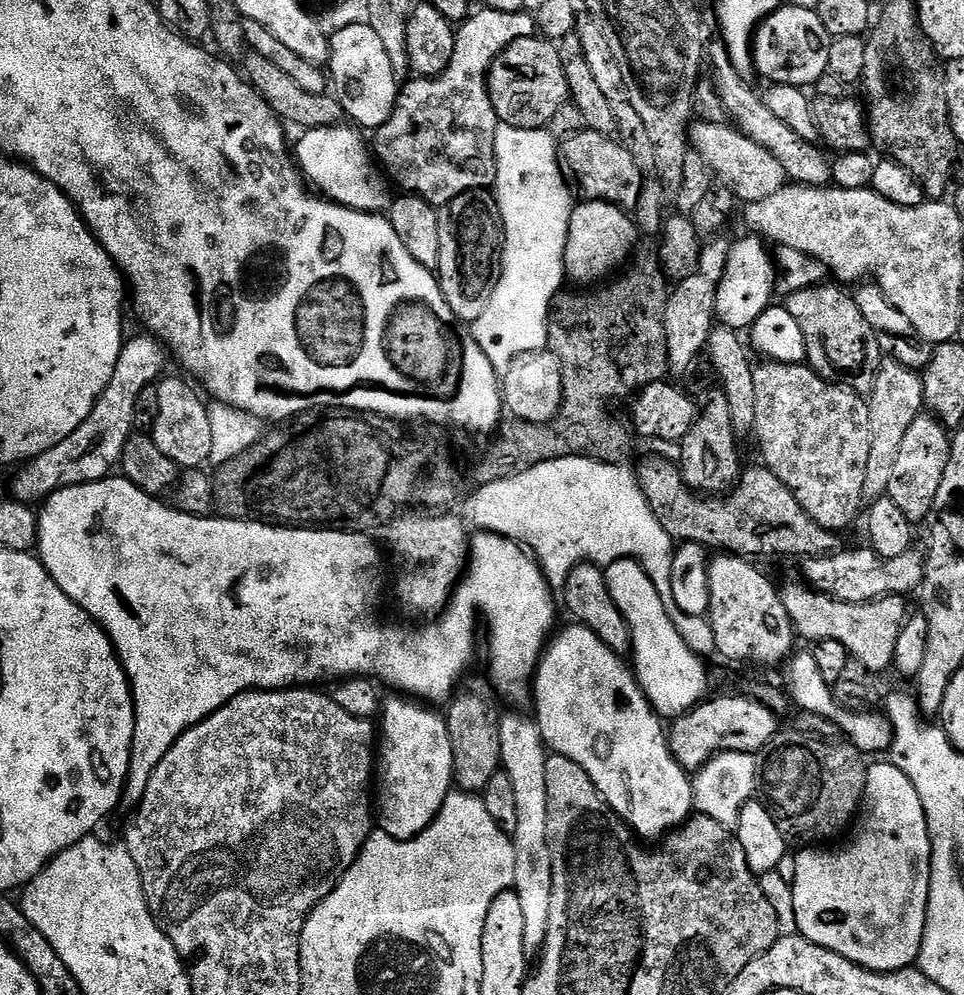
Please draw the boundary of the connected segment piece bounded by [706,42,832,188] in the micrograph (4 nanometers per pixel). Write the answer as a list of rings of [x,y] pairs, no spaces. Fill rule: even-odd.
[[[716,42],[713,48],[711,45],[707,49],[706,56],[710,61],[710,68],[712,64],[713,70],[716,71],[716,76],[714,75],[716,93],[720,96],[727,119],[740,129],[740,133],[743,136],[749,136],[754,142],[758,142],[758,146],[770,150],[770,154],[774,154],[774,158],[778,158],[778,162],[782,162],[784,175],[792,184],[802,184],[806,188],[822,188],[831,185],[832,165],[829,157],[824,157],[825,153],[815,143],[800,138],[794,130],[790,130],[790,127],[786,126],[785,122],[776,118],[766,108],[761,93],[759,91],[756,93],[748,85],[749,81],[740,76],[738,70],[734,70],[724,43]]]

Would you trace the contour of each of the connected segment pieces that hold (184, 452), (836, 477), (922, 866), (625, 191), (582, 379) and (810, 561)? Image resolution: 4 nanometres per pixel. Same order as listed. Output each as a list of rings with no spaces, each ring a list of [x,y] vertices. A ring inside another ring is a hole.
[[[161,379],[155,385],[158,390],[158,418],[150,429],[152,441],[158,446],[158,450],[162,450],[162,454],[166,454],[166,458],[173,460],[181,470],[203,469],[204,463],[207,465],[212,459],[209,405],[200,401],[201,393],[187,379],[168,379]]]
[[[760,362],[753,367],[754,374],[754,437],[760,443],[760,456],[763,467],[769,468],[781,482],[787,486],[798,498],[802,510],[818,522],[826,530],[837,534],[843,533],[843,528],[848,528],[856,520],[856,515],[861,515],[862,505],[865,503],[862,494],[862,482],[866,482],[866,461],[870,459],[870,410],[868,409],[867,399],[861,393],[855,392],[853,388],[846,388],[843,384],[829,384],[822,379],[814,369],[807,363],[803,364],[777,364],[775,362]]]
[[[890,762],[868,764],[868,781],[855,828],[852,841],[833,852],[827,852],[824,846],[808,846],[797,854],[796,865],[791,869],[797,933],[872,972],[913,967],[920,959],[928,917],[932,843],[926,826],[926,810],[922,810],[922,798],[918,798],[914,782],[910,782],[898,766]]]
[[[581,130],[561,139],[558,151],[565,180],[585,201],[601,200],[623,210],[636,209],[646,176],[618,139]]]
[[[652,242],[644,243],[632,252],[630,263],[613,284],[608,282],[595,290],[564,290],[552,299],[552,309],[548,312],[548,348],[558,358],[564,371],[564,401],[554,419],[545,424],[531,424],[515,418],[501,423],[491,445],[500,448],[500,452],[508,452],[512,460],[528,460],[528,448],[532,448],[532,460],[540,463],[571,456],[590,458],[603,464],[624,464],[627,461],[634,436],[629,425],[625,421],[624,425],[612,413],[611,400],[620,400],[627,392],[642,390],[648,384],[665,379],[670,372],[664,321],[670,282],[664,277],[659,247]]]
[[[871,547],[856,548],[853,552],[837,550],[826,556],[813,556],[805,559],[803,579],[818,592],[835,596],[846,602],[870,602],[881,600],[883,596],[907,597],[908,592],[915,593],[924,581],[925,553],[913,550],[899,558],[882,558]]]

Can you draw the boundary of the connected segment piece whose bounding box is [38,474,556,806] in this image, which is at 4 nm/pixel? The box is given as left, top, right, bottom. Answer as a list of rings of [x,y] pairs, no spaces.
[[[112,474],[102,480],[95,480],[89,484],[79,484],[78,486],[70,486],[69,488],[59,488],[53,496],[49,496],[47,500],[43,501],[42,507],[38,512],[38,519],[40,521],[40,535],[38,537],[38,559],[44,565],[44,569],[50,574],[50,578],[62,590],[62,594],[66,594],[75,604],[83,608],[84,611],[89,612],[97,624],[103,628],[104,633],[112,641],[112,647],[116,650],[116,655],[120,658],[120,664],[124,667],[124,673],[128,676],[128,682],[132,689],[132,705],[136,707],[136,721],[134,722],[134,738],[132,739],[132,753],[130,754],[130,766],[128,767],[128,782],[124,785],[123,799],[129,800],[132,806],[139,804],[142,794],[146,792],[146,782],[150,782],[150,774],[154,774],[154,770],[158,766],[158,762],[162,762],[162,758],[166,758],[166,754],[170,750],[170,746],[174,746],[174,742],[178,742],[178,738],[186,730],[190,730],[198,722],[202,722],[210,714],[214,714],[226,702],[230,702],[235,696],[241,696],[244,692],[255,692],[257,690],[275,690],[277,688],[295,688],[297,686],[316,686],[319,680],[324,680],[327,676],[336,676],[335,678],[351,678],[353,676],[367,676],[379,682],[385,689],[397,688],[397,693],[403,694],[408,698],[415,698],[420,702],[427,702],[429,705],[436,706],[436,703],[447,702],[452,699],[454,693],[457,691],[460,679],[464,676],[464,671],[472,664],[472,655],[476,652],[476,615],[481,612],[484,615],[484,620],[488,623],[488,672],[492,675],[492,684],[505,696],[508,700],[513,700],[514,703],[520,704],[530,696],[530,685],[536,675],[536,665],[540,663],[540,657],[543,656],[545,647],[553,635],[552,619],[555,618],[556,612],[552,609],[552,595],[553,589],[550,587],[547,580],[544,579],[544,574],[540,570],[540,565],[536,563],[535,559],[521,545],[514,540],[508,540],[504,536],[499,536],[493,532],[486,532],[483,530],[477,531],[470,540],[470,551],[466,559],[466,571],[463,573],[462,579],[457,583],[446,607],[439,613],[438,618],[433,619],[425,628],[415,632],[414,636],[406,634],[400,630],[396,624],[383,624],[380,621],[380,616],[376,613],[376,607],[380,604],[380,591],[384,588],[384,564],[386,568],[386,556],[382,551],[381,545],[371,540],[368,536],[363,536],[360,532],[336,532],[340,530],[325,530],[320,526],[305,526],[303,528],[294,528],[291,526],[277,526],[274,524],[261,524],[254,520],[230,520],[227,518],[209,518],[206,516],[191,516],[185,512],[180,511],[175,506],[167,508],[164,505],[163,499],[155,496],[148,496],[142,490],[138,490],[138,486],[134,486],[134,482],[125,480],[123,475]]]

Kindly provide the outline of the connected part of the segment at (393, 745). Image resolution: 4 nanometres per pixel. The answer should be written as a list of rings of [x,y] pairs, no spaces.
[[[408,698],[396,699],[400,700],[383,701],[380,724],[378,720],[378,812],[384,815],[381,820],[379,817],[378,828],[395,840],[412,840],[419,832],[426,830],[430,822],[434,822],[449,792],[453,791],[454,758],[445,717],[423,703]]]

